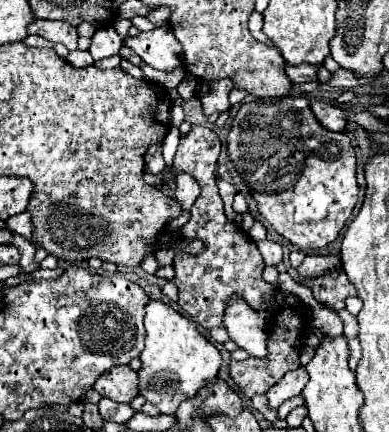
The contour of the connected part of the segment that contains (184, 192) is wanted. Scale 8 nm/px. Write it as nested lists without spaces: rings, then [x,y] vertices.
[[[182,173],[180,177],[176,177],[176,191],[172,195],[172,199],[180,205],[182,211],[190,211],[194,201],[200,195],[200,185],[194,181],[192,175]]]

